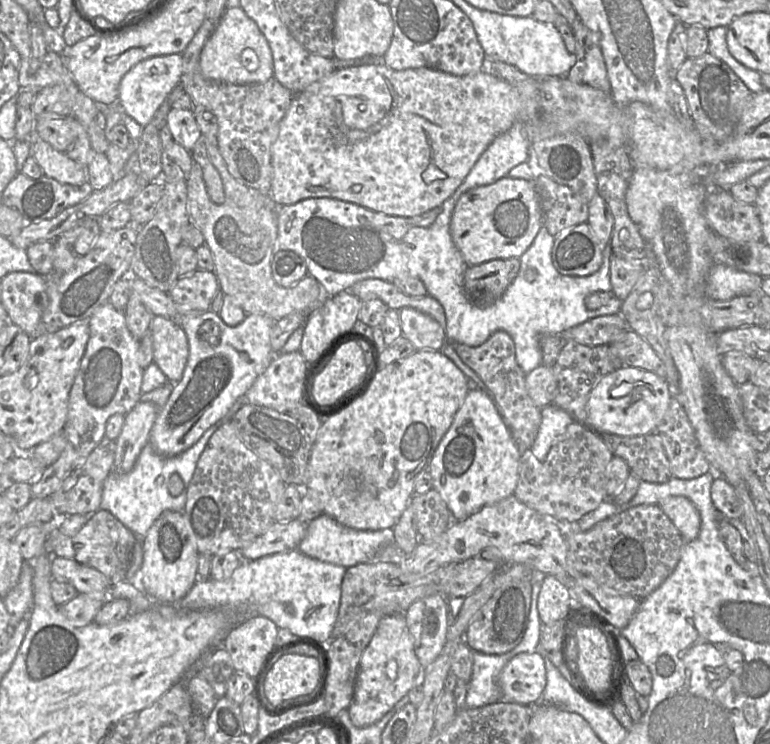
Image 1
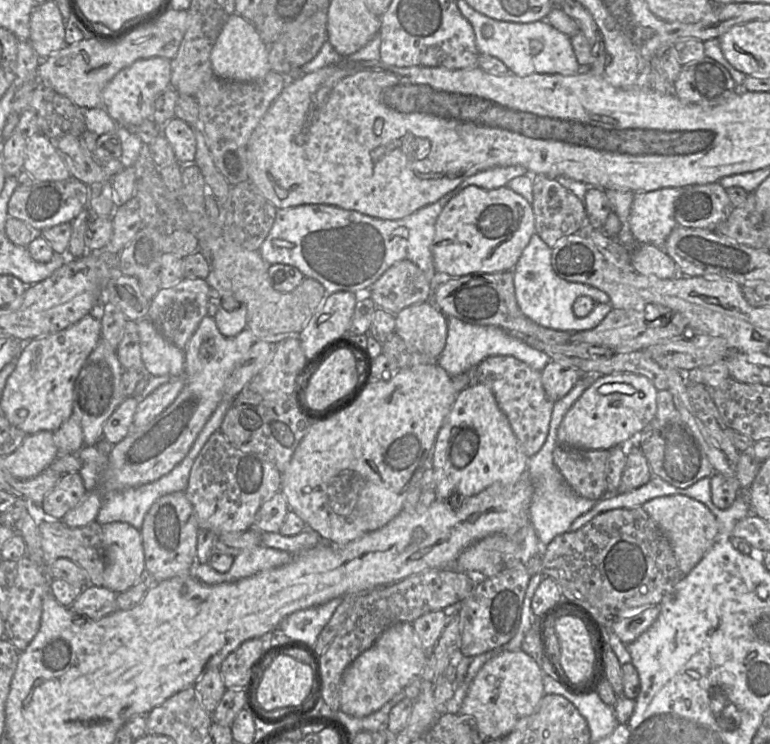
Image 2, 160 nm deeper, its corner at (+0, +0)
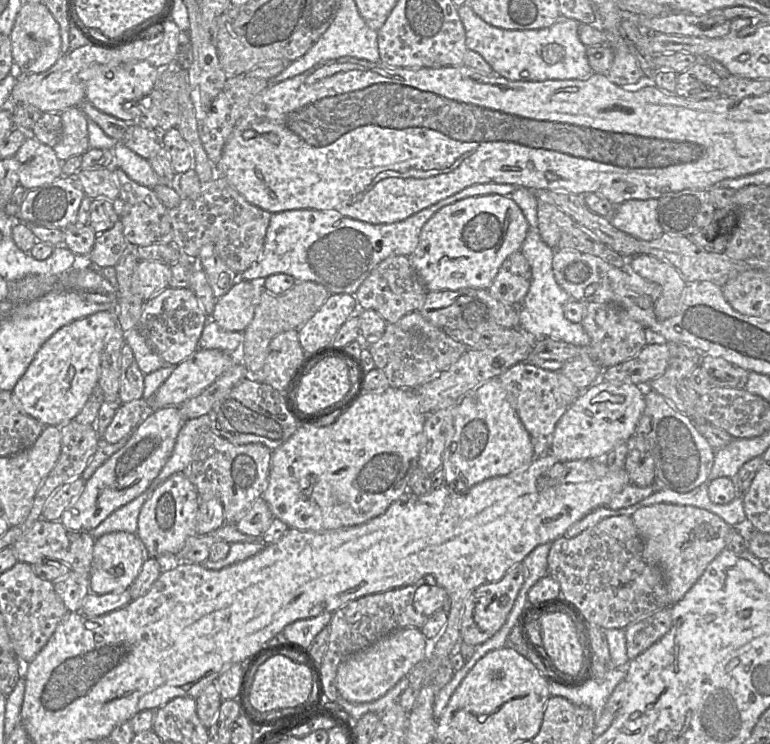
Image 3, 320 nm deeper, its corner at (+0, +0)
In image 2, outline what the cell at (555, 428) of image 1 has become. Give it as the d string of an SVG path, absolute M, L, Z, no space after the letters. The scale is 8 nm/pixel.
M585 373L566 396L554 403L547 439L542 448L528 459L527 475L533 485L529 520L543 546L547 546L556 536L569 531L572 523L597 503L597 501L580 496L568 485L553 462L553 451L558 445L558 429L566 414L599 376L601 374Z

